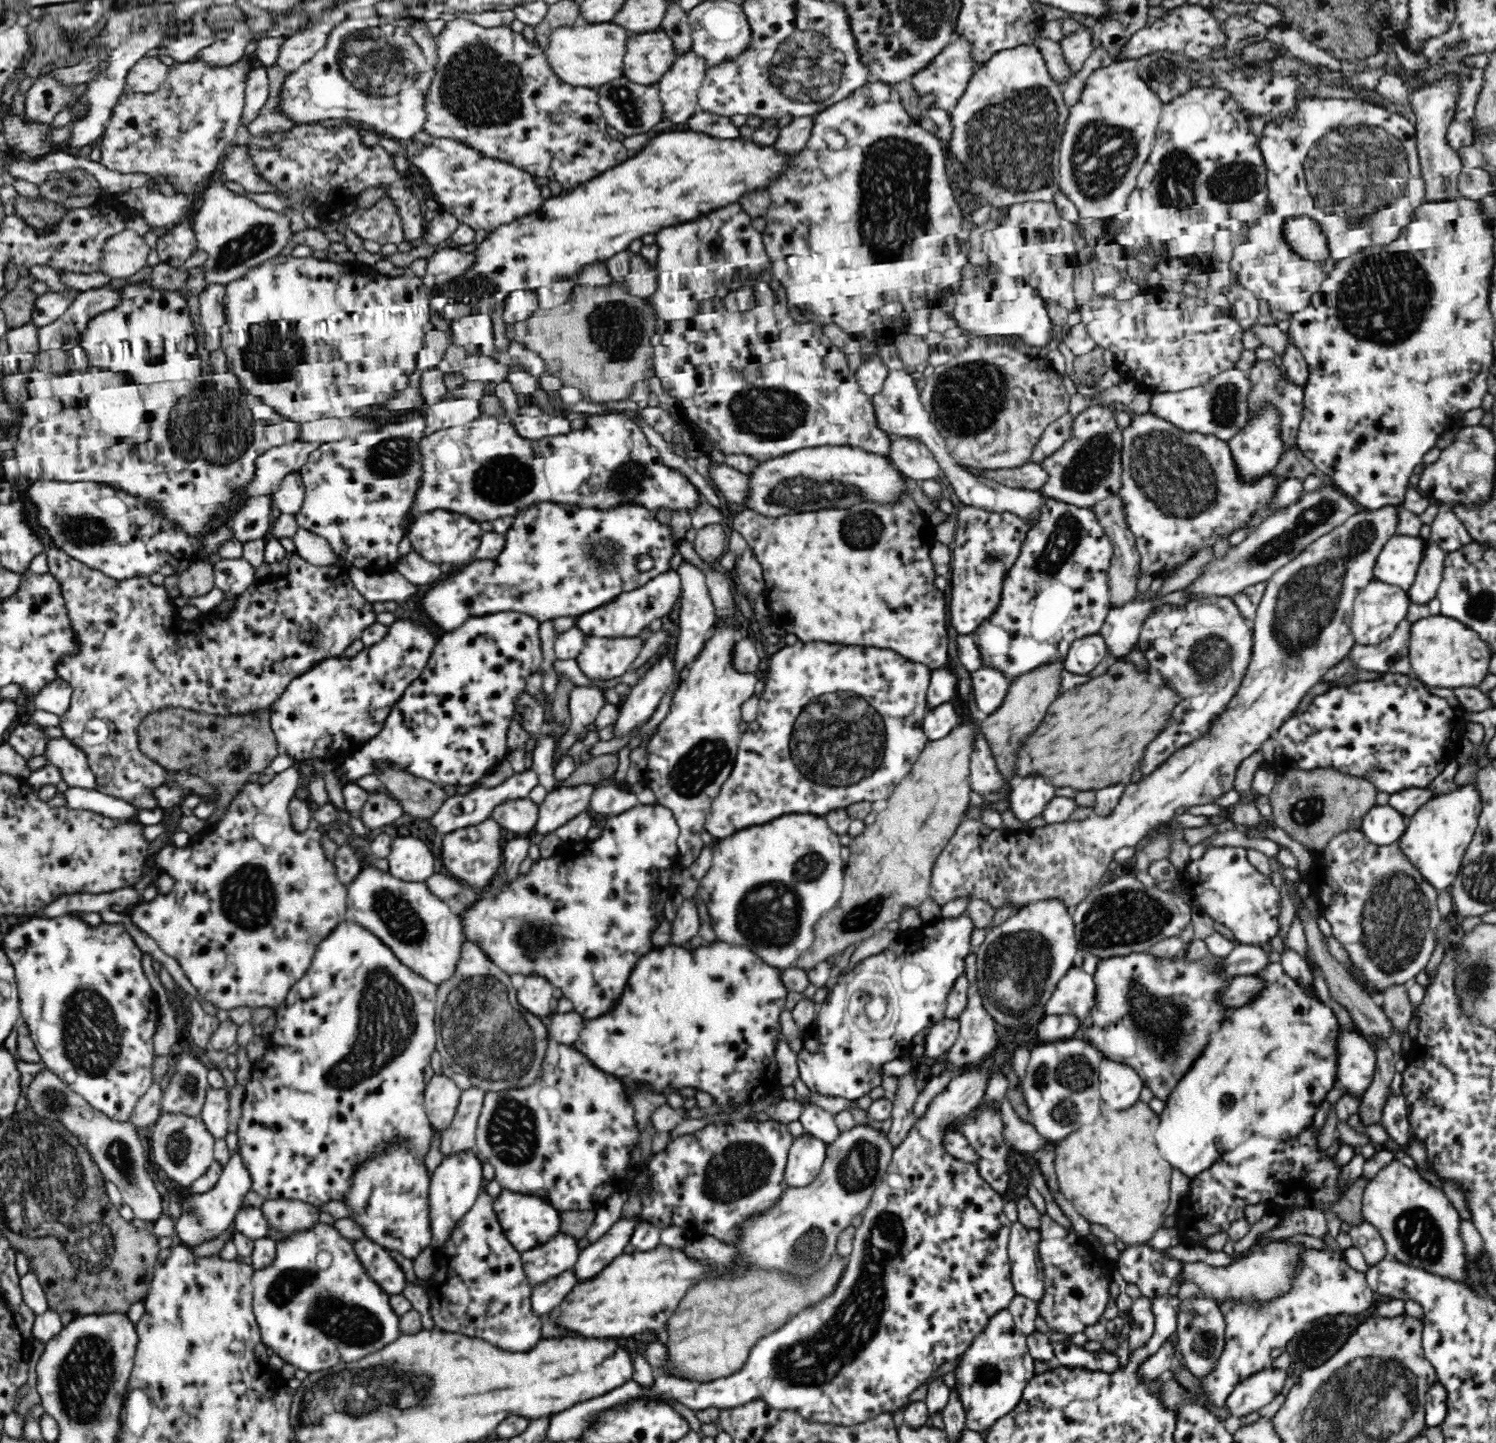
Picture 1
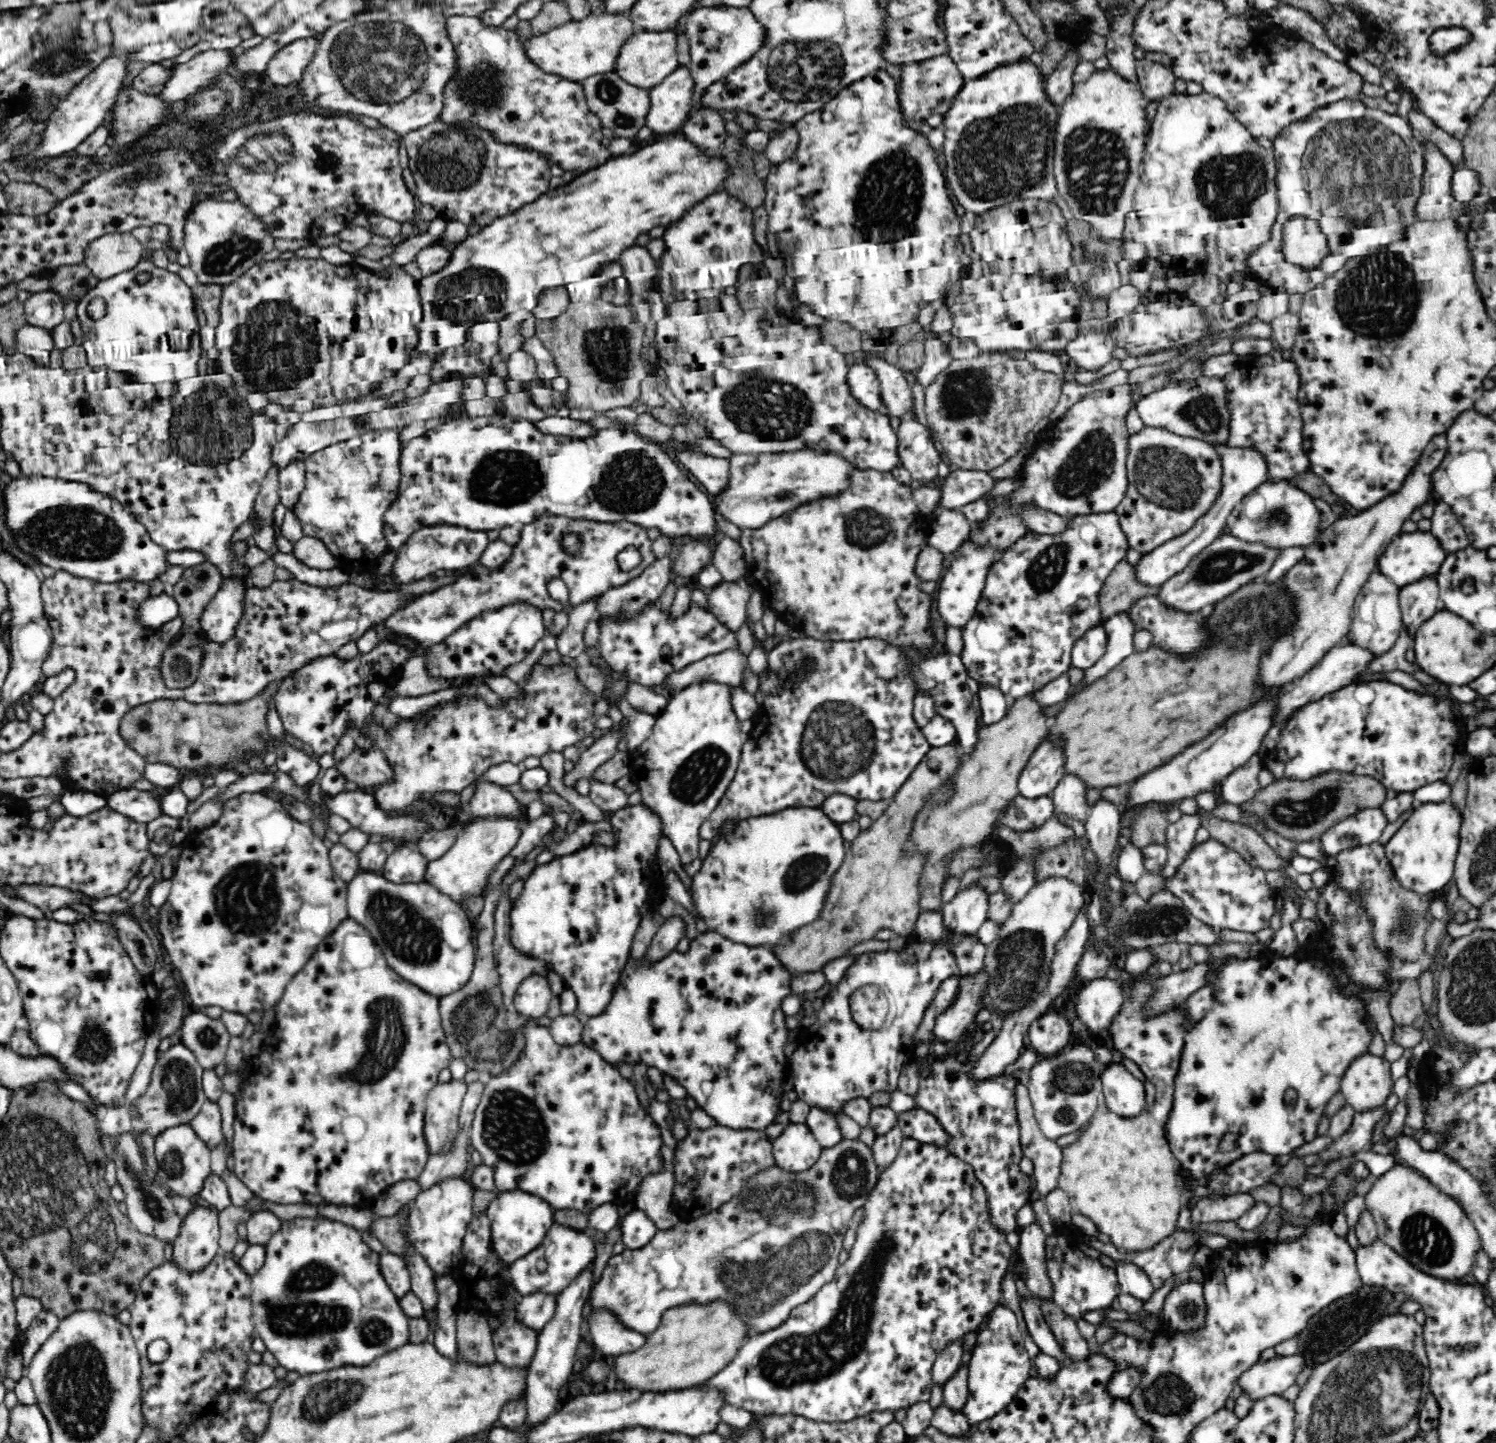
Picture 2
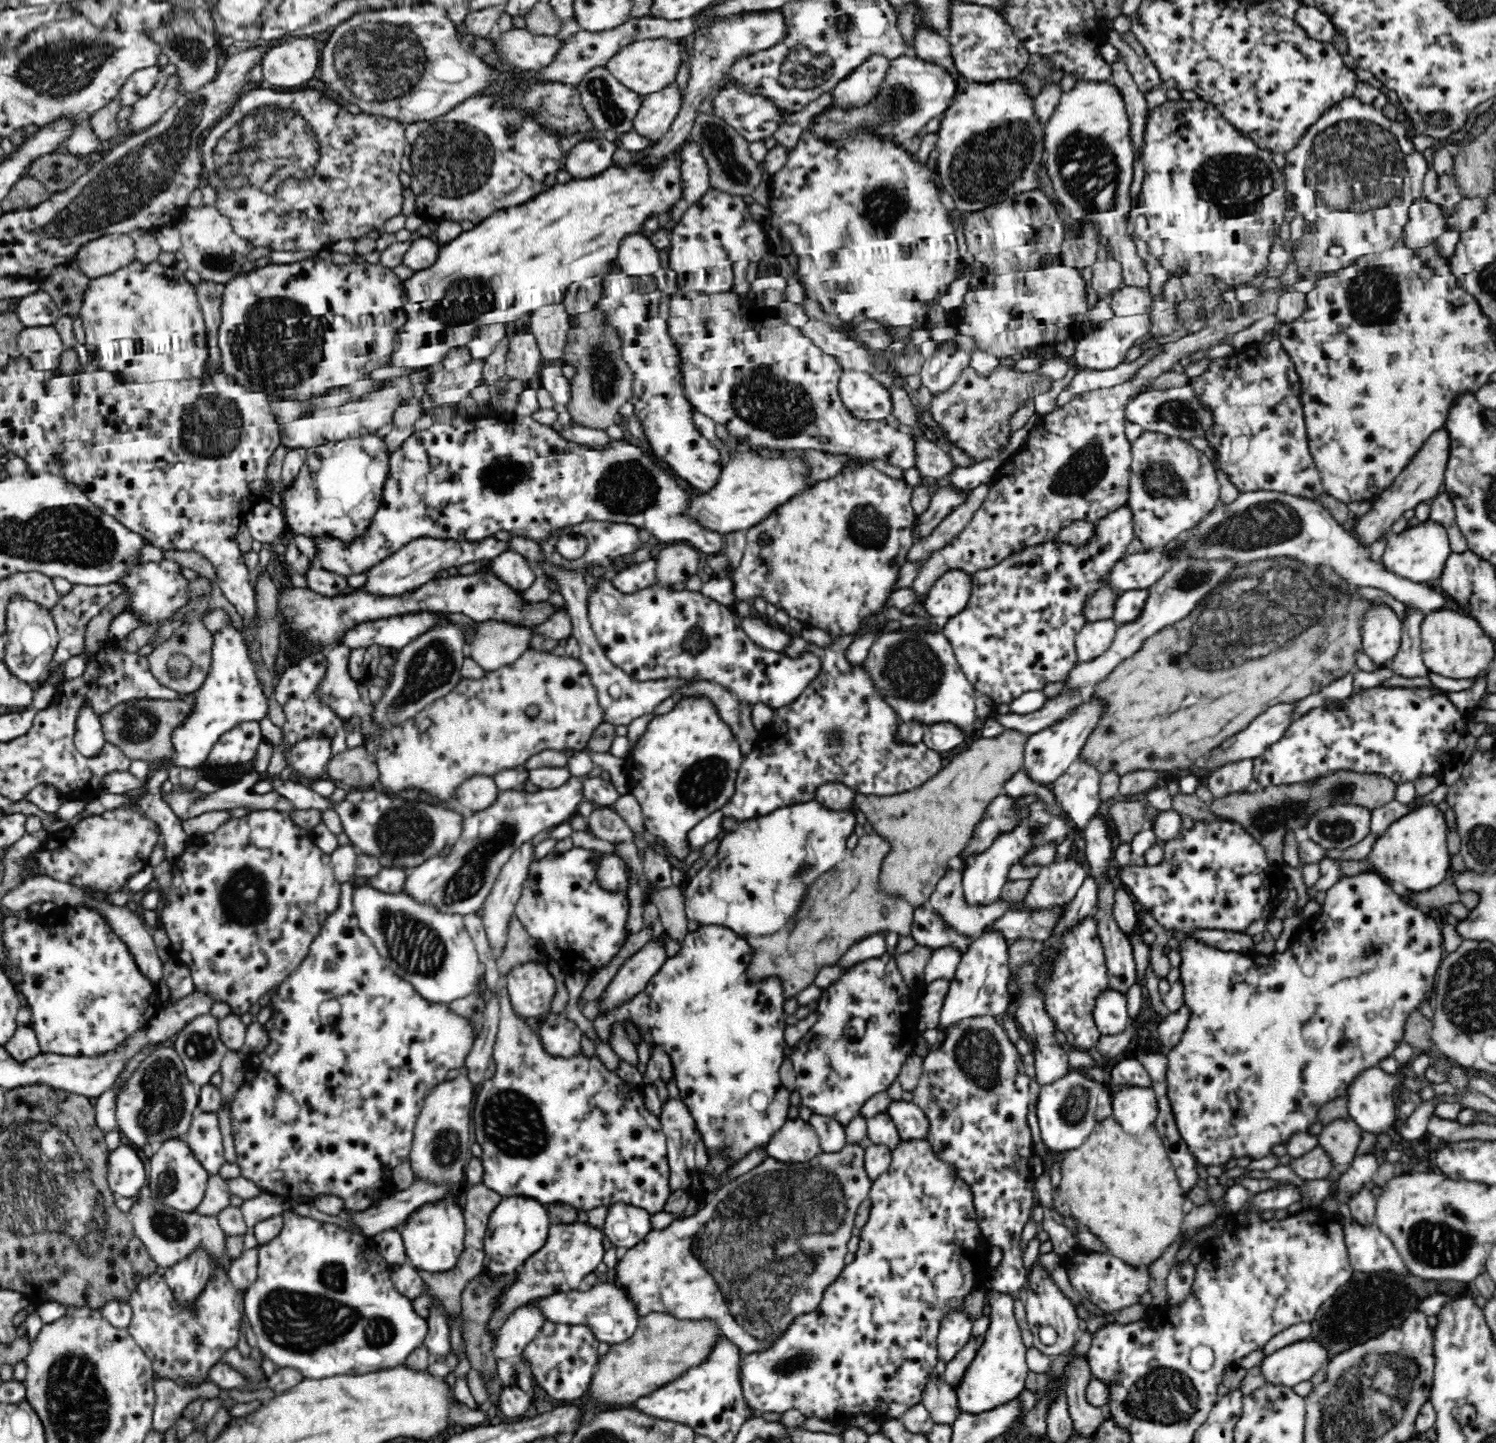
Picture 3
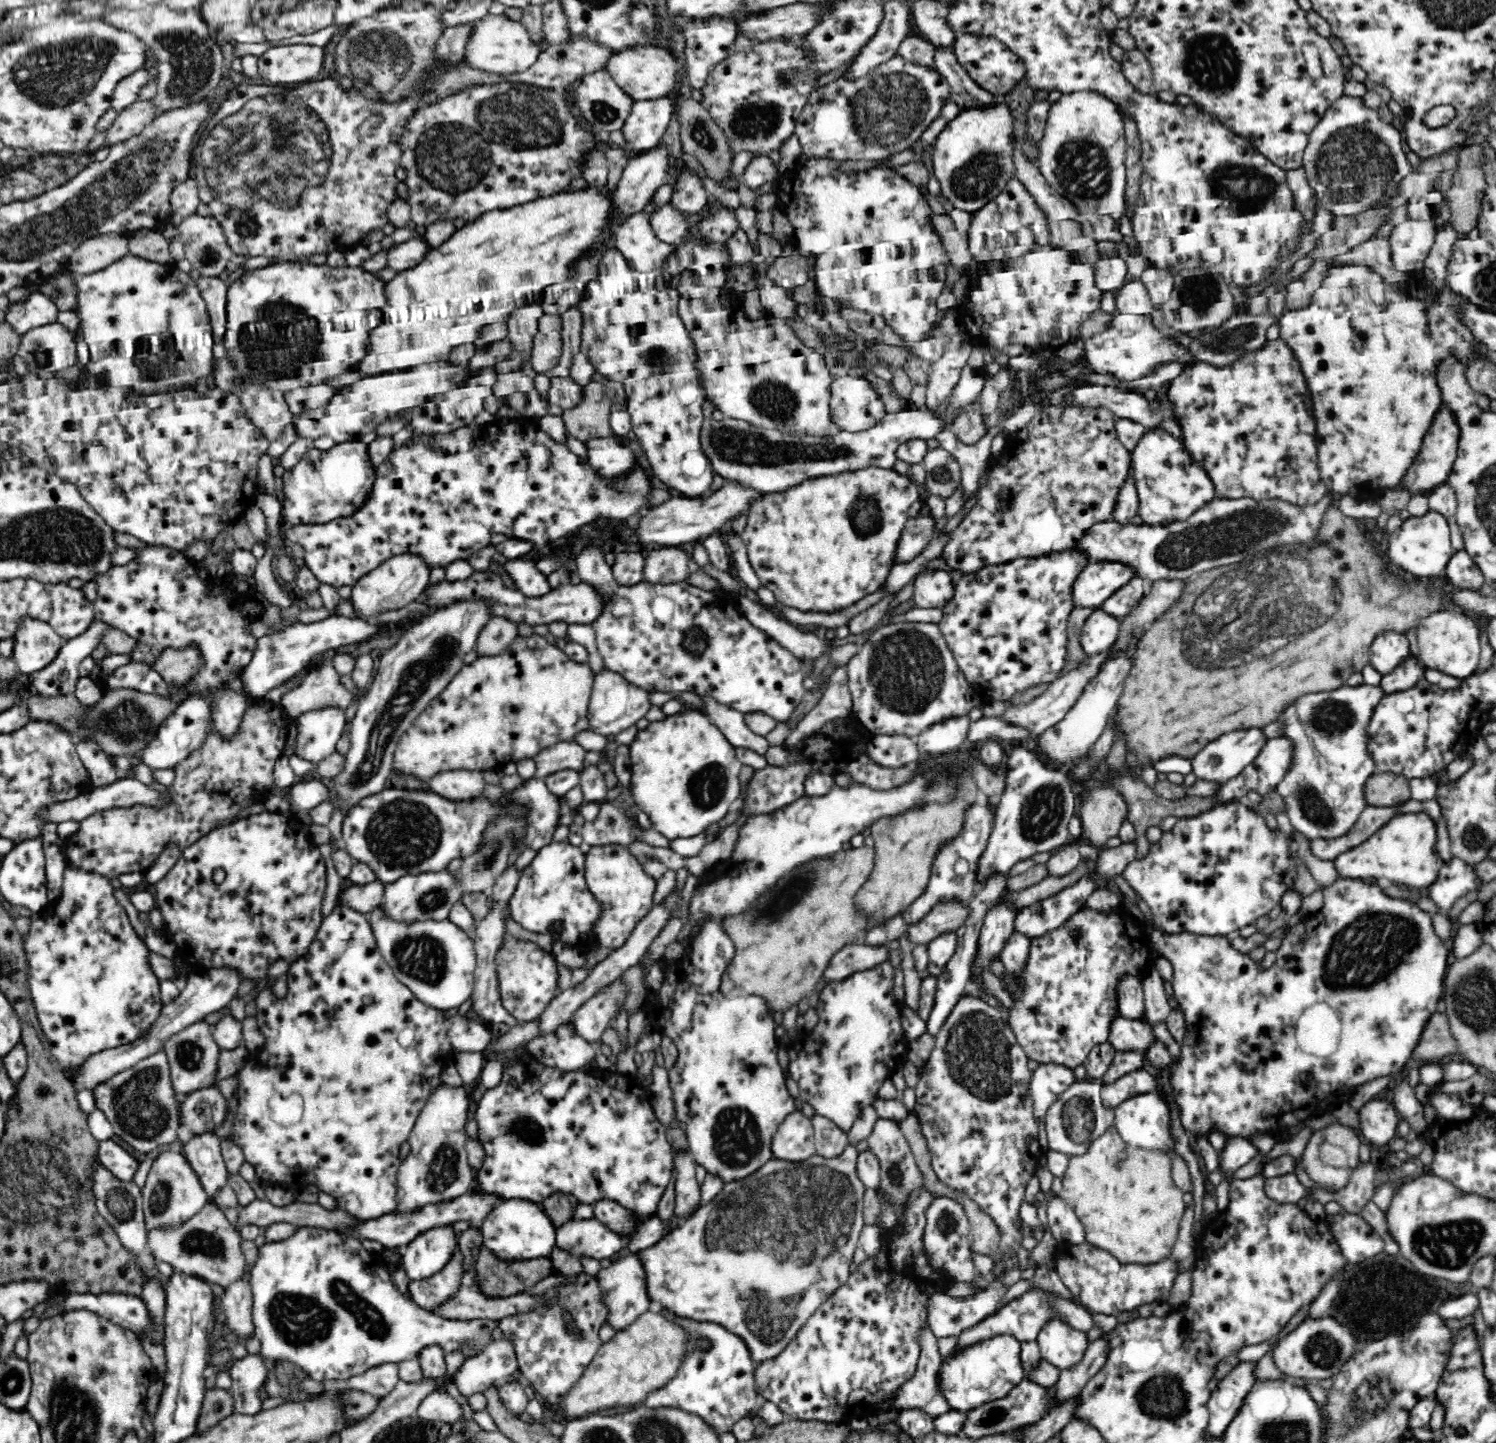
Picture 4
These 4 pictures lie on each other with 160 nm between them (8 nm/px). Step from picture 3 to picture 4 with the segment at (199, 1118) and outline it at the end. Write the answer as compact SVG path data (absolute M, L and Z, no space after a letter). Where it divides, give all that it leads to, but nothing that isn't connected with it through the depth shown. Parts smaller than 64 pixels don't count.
M215 1130L192 1134L192 1138L184 1143L182 1152L198 1173L210 1198L228 1184L228 1167Z

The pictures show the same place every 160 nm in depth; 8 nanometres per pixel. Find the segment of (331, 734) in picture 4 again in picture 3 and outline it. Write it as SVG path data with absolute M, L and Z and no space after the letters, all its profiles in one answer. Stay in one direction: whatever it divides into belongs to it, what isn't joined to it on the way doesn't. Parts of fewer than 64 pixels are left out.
M306 738L295 745L290 744L284 758L287 766L312 782L325 777L325 768L332 756L330 752L330 741L325 738Z

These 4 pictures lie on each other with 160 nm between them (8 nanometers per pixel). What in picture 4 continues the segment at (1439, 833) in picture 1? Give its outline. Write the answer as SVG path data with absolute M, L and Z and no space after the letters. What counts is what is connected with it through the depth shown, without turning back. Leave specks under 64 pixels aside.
M1424 812L1407 813L1392 818L1376 835L1370 836L1360 846L1342 852L1332 862L1340 879L1375 878L1380 881L1380 878L1386 878L1410 888L1428 889L1437 881L1442 866L1445 866L1436 844L1436 822Z

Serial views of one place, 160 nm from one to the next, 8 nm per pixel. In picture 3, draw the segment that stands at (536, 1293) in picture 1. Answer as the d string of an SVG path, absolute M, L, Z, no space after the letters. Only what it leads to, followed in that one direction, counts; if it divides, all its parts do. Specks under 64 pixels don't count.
M534 1301L516 1308L498 1330L494 1341L495 1358L508 1359L523 1355L523 1351L538 1337L549 1322L541 1306Z

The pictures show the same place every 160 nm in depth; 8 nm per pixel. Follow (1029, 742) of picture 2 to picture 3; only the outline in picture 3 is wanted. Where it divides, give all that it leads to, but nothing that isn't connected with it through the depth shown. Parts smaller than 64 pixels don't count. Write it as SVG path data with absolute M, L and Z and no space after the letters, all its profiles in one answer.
M1010 727L1000 734L991 737L973 736L969 739L970 748L954 756L947 766L940 769L936 776L924 782L922 786L908 792L890 797L874 797L872 794L856 793L856 809L860 810L876 834L888 839L892 850L885 858L882 866L880 887L888 893L902 895L911 905L922 907L928 904L938 882L944 877L950 866L965 852L973 841L977 827L985 818L995 799L1004 795L1004 784L1012 780L1012 776L1023 770L1026 742L1030 733Z

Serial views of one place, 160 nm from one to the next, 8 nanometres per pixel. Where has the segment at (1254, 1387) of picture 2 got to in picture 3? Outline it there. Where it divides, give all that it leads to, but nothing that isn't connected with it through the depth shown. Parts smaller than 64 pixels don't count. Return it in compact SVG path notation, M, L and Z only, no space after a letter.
M1306 1339L1265 1356L1257 1367L1266 1384L1293 1388L1300 1382L1310 1381L1329 1360L1324 1347Z

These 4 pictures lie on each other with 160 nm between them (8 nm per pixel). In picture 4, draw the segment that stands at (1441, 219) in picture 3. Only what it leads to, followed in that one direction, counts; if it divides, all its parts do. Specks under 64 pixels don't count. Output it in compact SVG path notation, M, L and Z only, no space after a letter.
M1408 218L1396 224L1389 239L1394 268L1410 275L1423 269L1434 246L1436 234L1434 219Z

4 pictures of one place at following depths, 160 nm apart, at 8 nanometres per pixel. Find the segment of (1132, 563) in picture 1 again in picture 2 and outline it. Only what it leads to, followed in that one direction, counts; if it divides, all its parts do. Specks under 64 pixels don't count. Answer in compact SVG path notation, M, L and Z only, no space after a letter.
M1126 558L1119 560L1106 577L1100 593L1102 618L1128 611L1147 597L1158 597L1160 592L1162 585L1156 588L1138 581L1136 564L1130 564Z

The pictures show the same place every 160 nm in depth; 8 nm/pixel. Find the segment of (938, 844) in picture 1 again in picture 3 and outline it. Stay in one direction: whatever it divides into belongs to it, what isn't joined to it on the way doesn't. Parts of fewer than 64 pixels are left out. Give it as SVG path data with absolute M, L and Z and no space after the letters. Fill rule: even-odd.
M881 835L862 836L856 848L848 850L845 858L834 869L814 882L804 902L804 910L798 914L798 918L794 918L794 922L790 922L788 928L769 937L749 936L747 940L754 948L754 958L748 978L762 979L778 975L782 978L784 994L790 999L813 984L815 975L822 967L837 964L839 958L862 939L887 932L896 932L900 937L909 936L915 906L902 895L888 893L880 887L882 866L891 850L892 844ZM882 906L890 909L890 916L881 914Z

